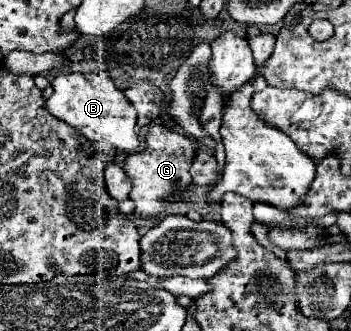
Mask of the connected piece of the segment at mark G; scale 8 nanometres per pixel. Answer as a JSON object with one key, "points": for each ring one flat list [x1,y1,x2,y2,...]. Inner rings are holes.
{"points":[[151,126,149,128,147,138,145,138,145,148,141,152,127,156,123,162,123,170,127,172,131,186,133,186,129,192,129,198,137,206,133,218,155,216,165,206,163,200,169,194,177,192,179,188,185,190,191,186,189,166,193,162,193,156,195,156,195,150,193,150,193,142,189,140,189,136,179,134,179,132,165,128,165,126]]}

